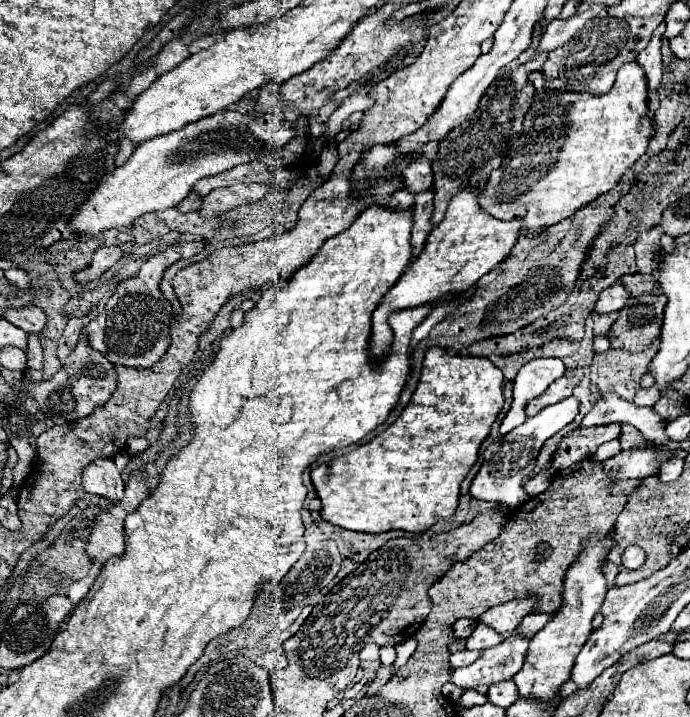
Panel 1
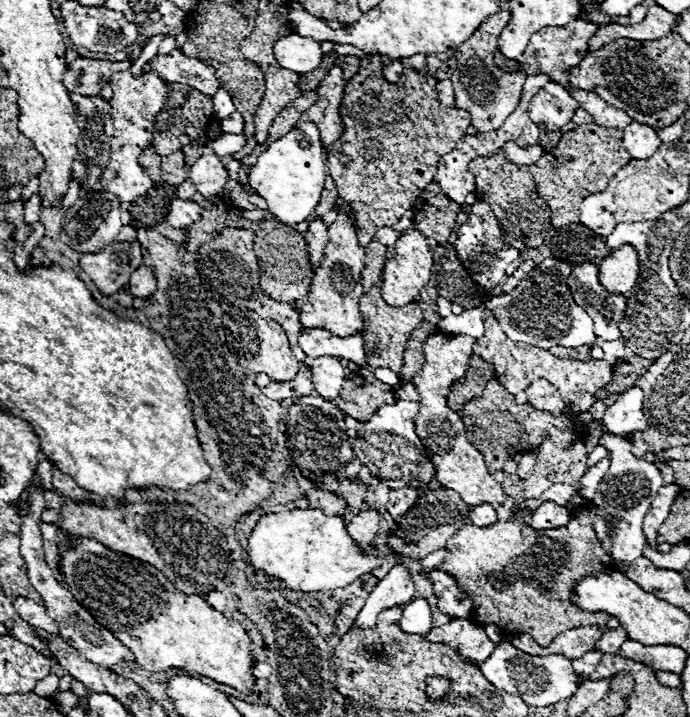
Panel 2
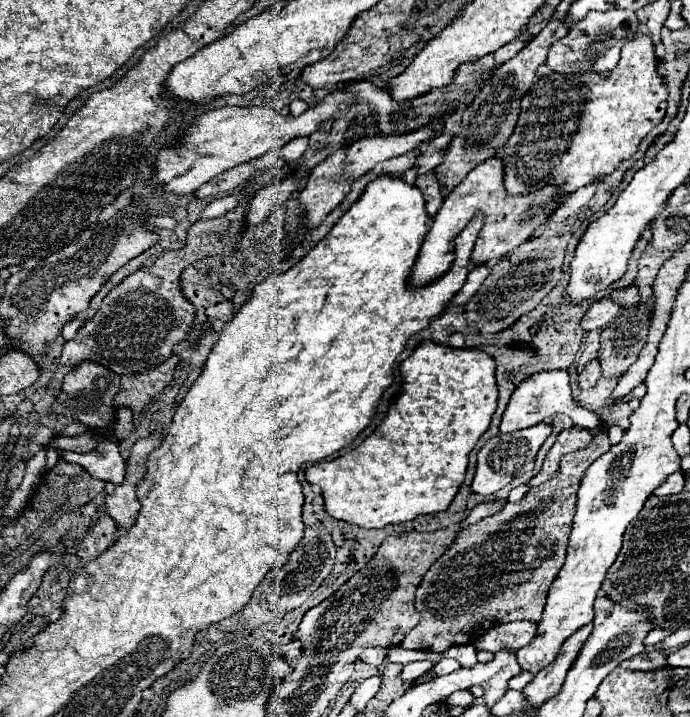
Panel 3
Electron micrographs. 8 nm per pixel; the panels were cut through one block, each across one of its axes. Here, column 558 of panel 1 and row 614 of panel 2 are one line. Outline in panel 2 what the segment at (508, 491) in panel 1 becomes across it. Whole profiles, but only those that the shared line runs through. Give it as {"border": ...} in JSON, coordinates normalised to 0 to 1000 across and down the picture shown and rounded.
{"border":[[[606,834],[597,837],[583,848],[583,862],[580,862],[580,876],[591,884],[617,884],[626,876],[623,865],[623,845],[617,837]]]}

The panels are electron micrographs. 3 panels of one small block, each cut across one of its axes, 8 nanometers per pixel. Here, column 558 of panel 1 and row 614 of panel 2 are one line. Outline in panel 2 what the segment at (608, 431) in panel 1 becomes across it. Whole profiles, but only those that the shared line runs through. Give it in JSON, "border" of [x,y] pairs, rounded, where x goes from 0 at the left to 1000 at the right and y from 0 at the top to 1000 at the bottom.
{"border":[[[623,795],[620,809],[626,812],[629,831],[635,834],[635,851],[652,862],[678,862],[684,840],[672,834],[652,801],[643,795]]]}

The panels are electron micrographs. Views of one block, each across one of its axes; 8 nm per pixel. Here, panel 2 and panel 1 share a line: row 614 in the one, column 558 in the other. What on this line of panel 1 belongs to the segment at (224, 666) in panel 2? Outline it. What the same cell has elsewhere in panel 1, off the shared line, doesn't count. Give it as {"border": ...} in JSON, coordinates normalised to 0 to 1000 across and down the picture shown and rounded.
{"border":[[[925,86],[904,89],[893,103],[887,126],[875,134],[788,126],[774,134],[774,142],[759,167],[757,190],[739,204],[739,212],[728,223],[725,234],[710,243],[710,251],[696,271],[696,290],[722,307],[757,304],[759,312],[754,329],[762,329],[768,324],[791,326],[797,315],[829,301],[835,293],[846,290],[870,271],[893,262],[907,237],[913,237],[919,226],[936,212],[945,181],[948,167],[939,165],[936,106]]]}

